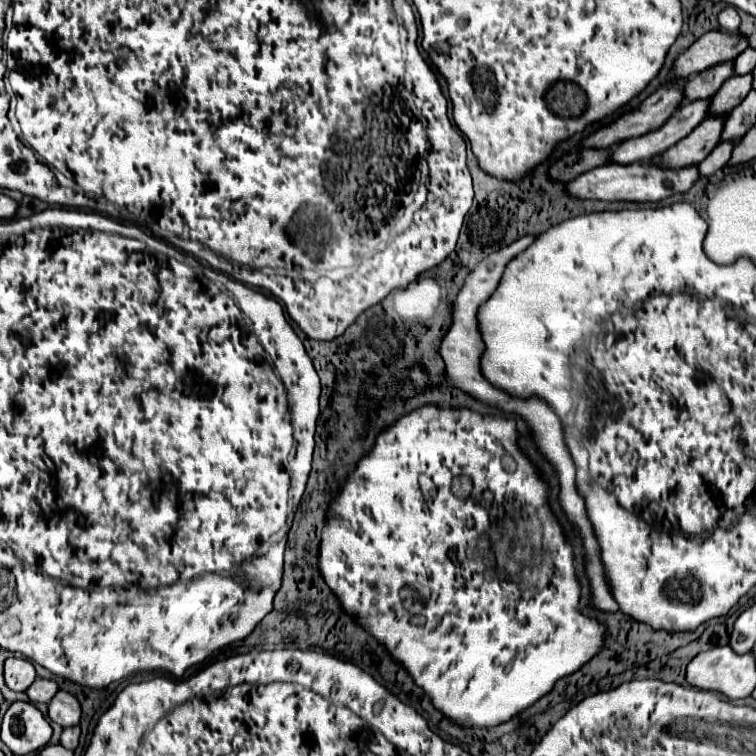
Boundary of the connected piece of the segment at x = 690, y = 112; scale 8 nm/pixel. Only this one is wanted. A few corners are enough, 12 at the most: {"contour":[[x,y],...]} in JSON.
{"contour":[[712,98],[684,102],[662,128],[620,142],[612,162],[650,160],[708,116]]}

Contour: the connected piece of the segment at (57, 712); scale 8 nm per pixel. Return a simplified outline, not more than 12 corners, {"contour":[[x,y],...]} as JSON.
{"contour":[[66,690],[48,704],[50,718],[62,728],[76,726],[80,702]]}

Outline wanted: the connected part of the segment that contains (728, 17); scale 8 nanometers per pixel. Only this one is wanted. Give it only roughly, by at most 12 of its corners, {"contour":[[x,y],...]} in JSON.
{"contour":[[732,6],[720,12],[718,22],[724,30],[736,32],[740,16]]}

